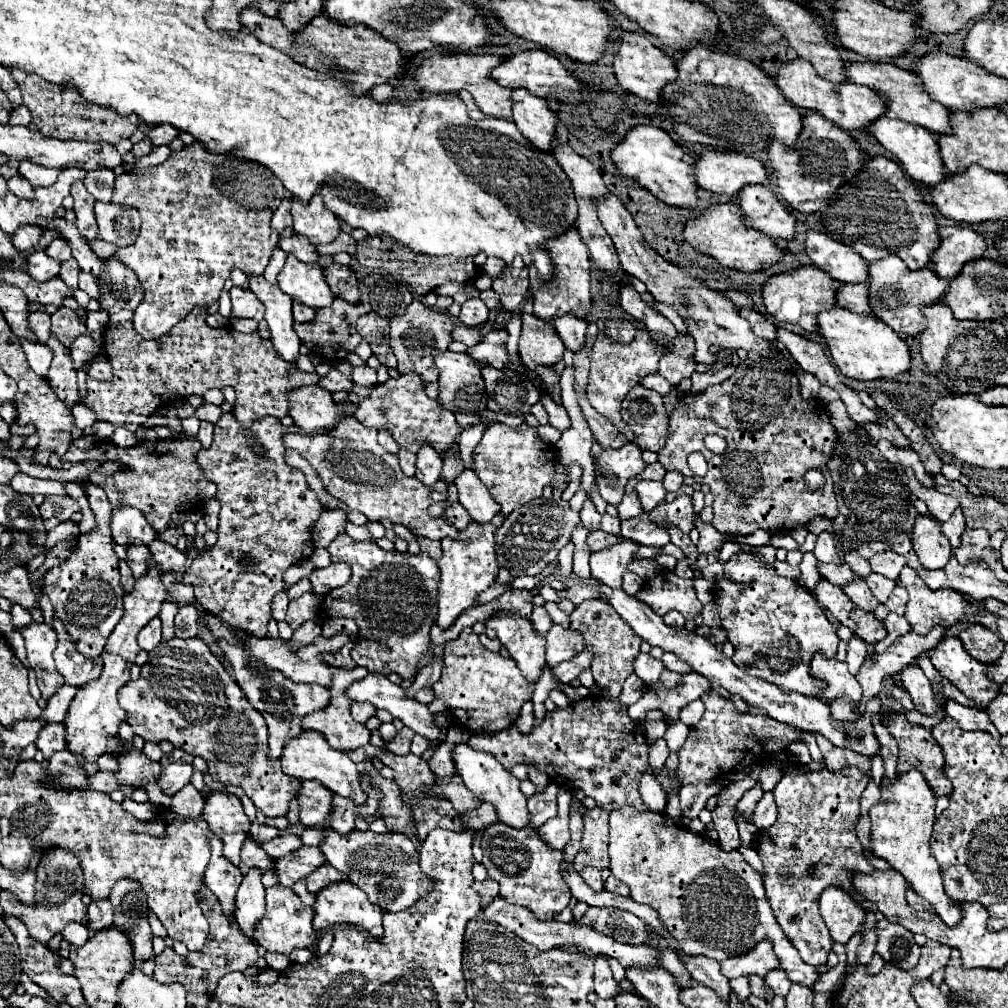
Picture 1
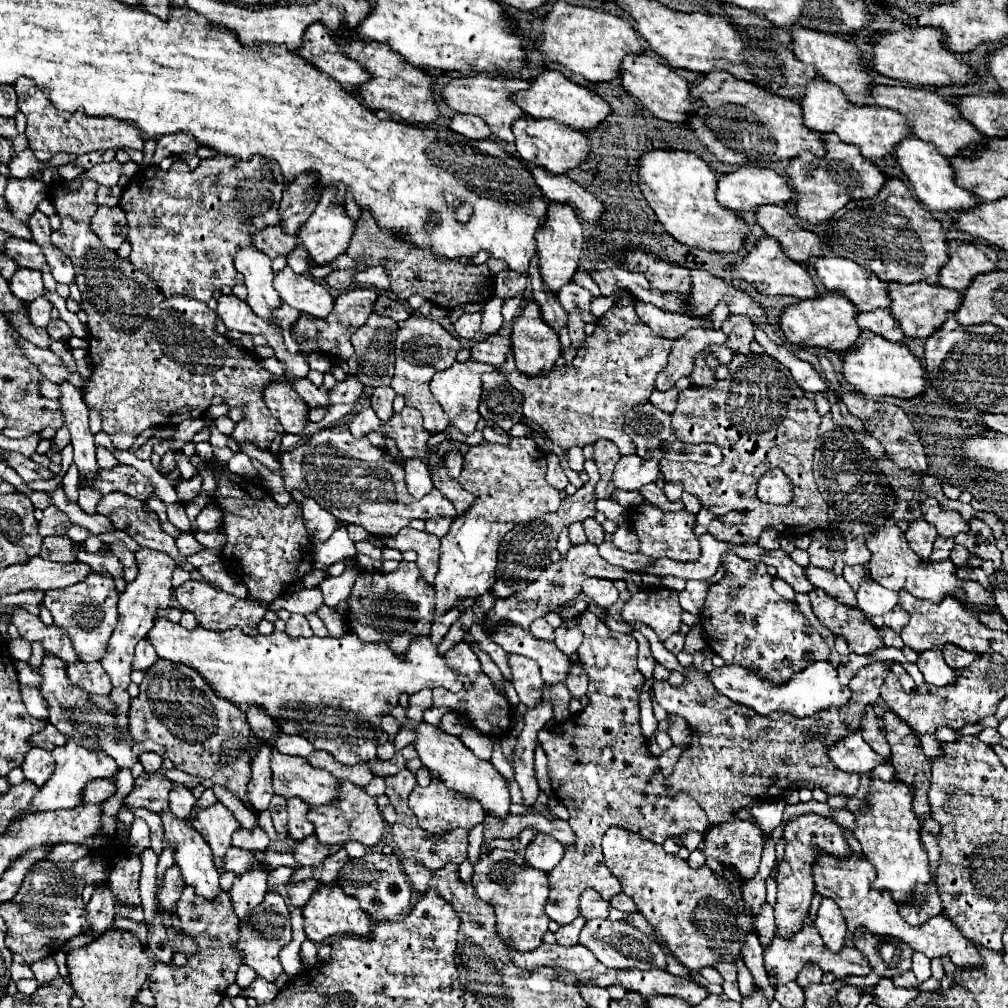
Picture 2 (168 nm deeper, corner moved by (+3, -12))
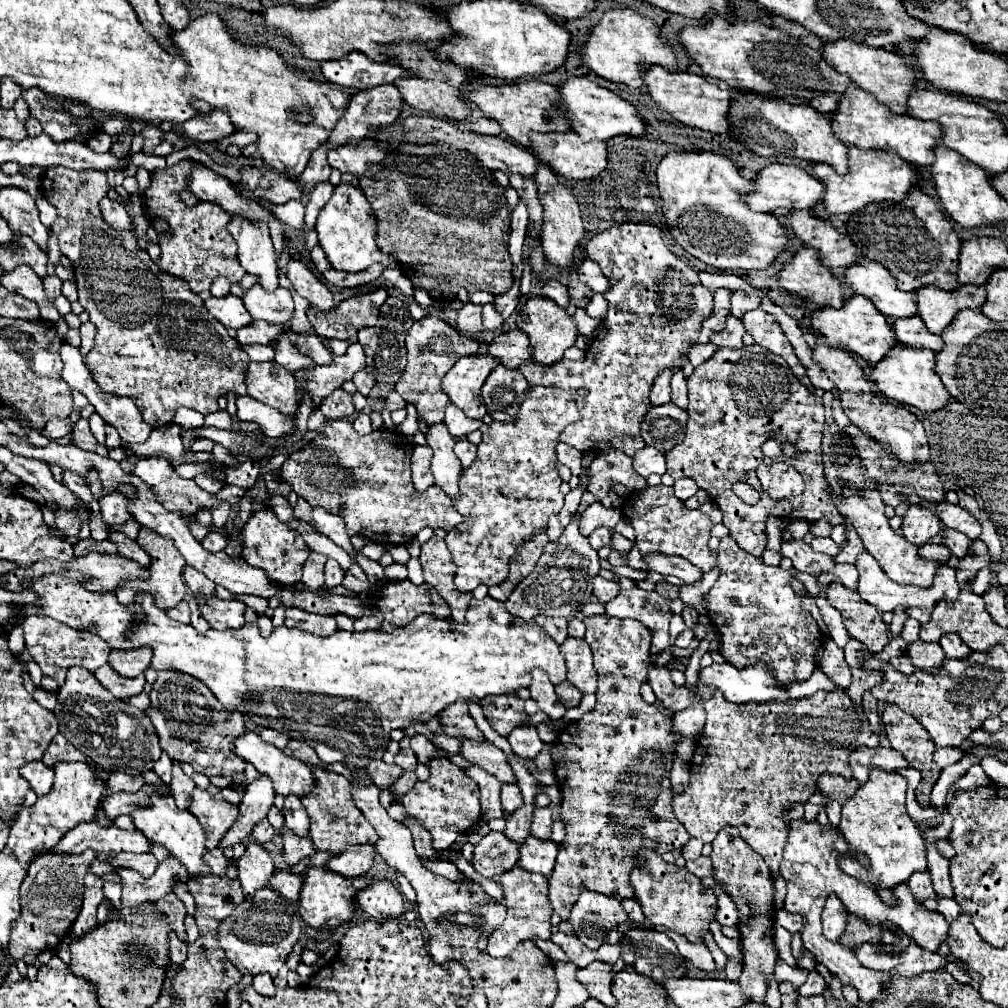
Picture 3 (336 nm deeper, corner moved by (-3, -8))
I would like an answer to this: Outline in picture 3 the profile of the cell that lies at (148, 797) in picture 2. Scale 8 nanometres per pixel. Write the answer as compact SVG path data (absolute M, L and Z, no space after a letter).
M146 784L146 786L142 788L142 792L134 792L134 794L130 794L130 792L116 792L114 796L104 798L104 802L102 802L98 808L104 812L104 816L106 816L110 822L114 822L118 816L128 814L128 812L132 812L134 808L144 808L144 806L148 806L148 800L150 800L150 794L152 794L152 792L168 794L168 786L162 784L162 788L156 790L154 786Z

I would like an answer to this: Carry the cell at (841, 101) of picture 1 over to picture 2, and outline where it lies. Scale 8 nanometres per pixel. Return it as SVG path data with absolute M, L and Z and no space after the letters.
M814 78L812 82L806 84L806 94L802 96L800 106L806 128L818 132L836 132L842 142L858 146L860 154L868 160L892 154L894 146L902 138L910 136L908 120L900 112L882 106L856 106L844 96L844 92L838 86L820 78Z

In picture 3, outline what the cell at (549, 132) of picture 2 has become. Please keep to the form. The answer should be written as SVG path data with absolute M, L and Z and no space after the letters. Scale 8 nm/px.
M568 130L568 132L546 132L546 134L530 134L530 142L532 142L532 150L534 154L546 162L558 176L566 178L566 180L584 180L584 178L592 178L598 176L602 170L606 170L608 164L608 148L606 142L584 142L576 132Z

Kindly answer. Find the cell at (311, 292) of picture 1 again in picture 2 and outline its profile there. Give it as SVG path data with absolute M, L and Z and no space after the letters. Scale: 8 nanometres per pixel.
M290 266L276 274L274 288L278 290L282 302L304 314L324 318L332 312L334 296L330 294L330 290L324 284L312 280L310 276L294 274Z

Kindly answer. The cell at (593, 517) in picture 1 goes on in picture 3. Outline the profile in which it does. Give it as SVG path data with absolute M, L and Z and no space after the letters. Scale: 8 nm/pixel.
M598 528L598 530L594 530L590 536L588 536L588 542L590 542L590 546L594 548L594 550L600 550L602 546L608 546L608 542L610 542L610 530L608 528Z

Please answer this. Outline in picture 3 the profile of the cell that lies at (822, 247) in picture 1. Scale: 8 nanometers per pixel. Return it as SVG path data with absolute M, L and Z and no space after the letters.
M858 262L858 264L852 264L850 268L846 268L846 276L842 278L848 288L854 292L854 294L862 294L866 296L882 314L886 316L892 316L892 318L910 318L910 316L916 316L916 300L914 300L914 294L912 292L902 292L898 290L896 286L896 278L878 262Z

